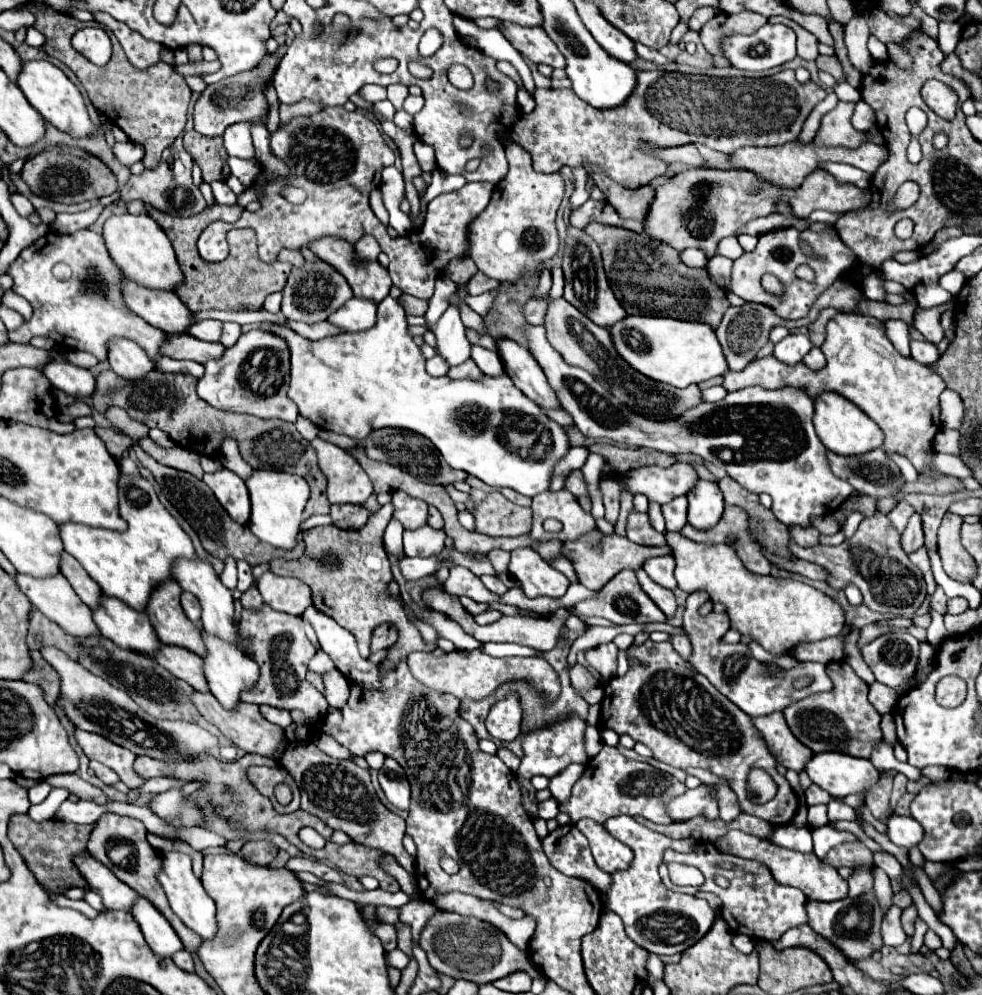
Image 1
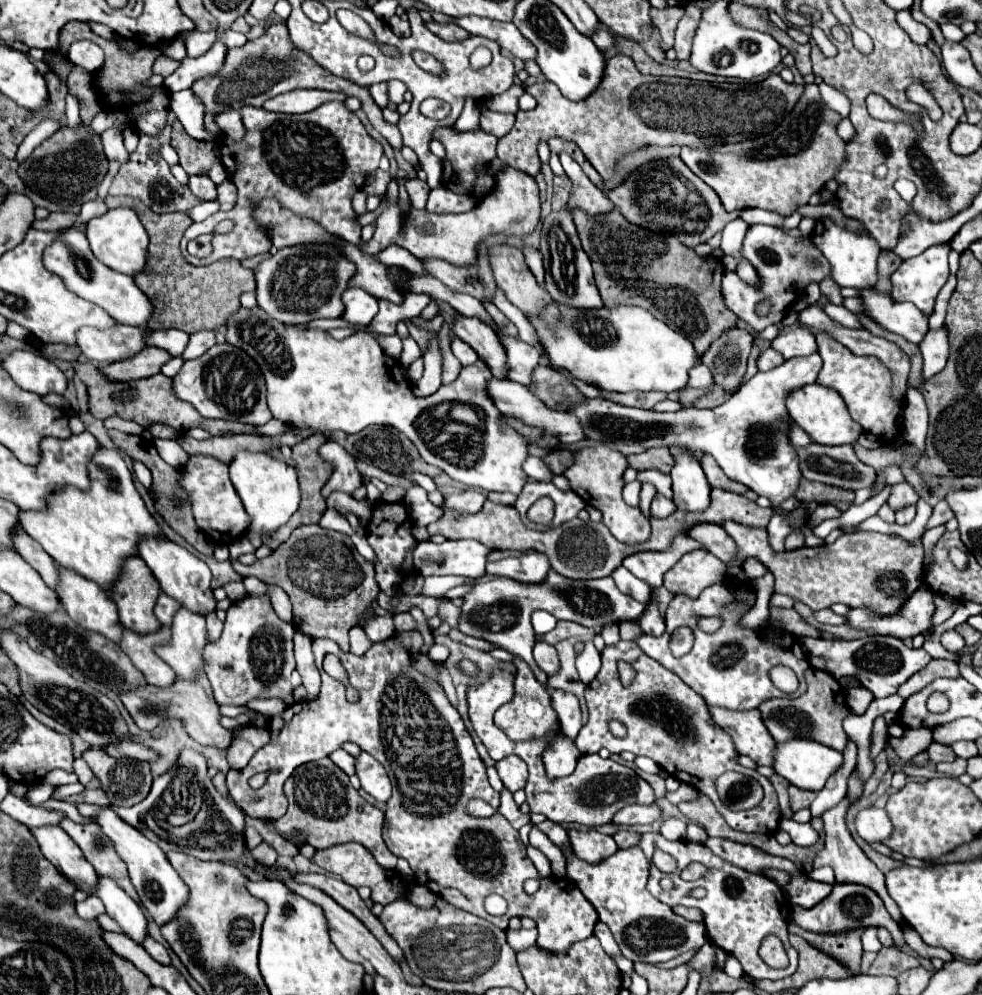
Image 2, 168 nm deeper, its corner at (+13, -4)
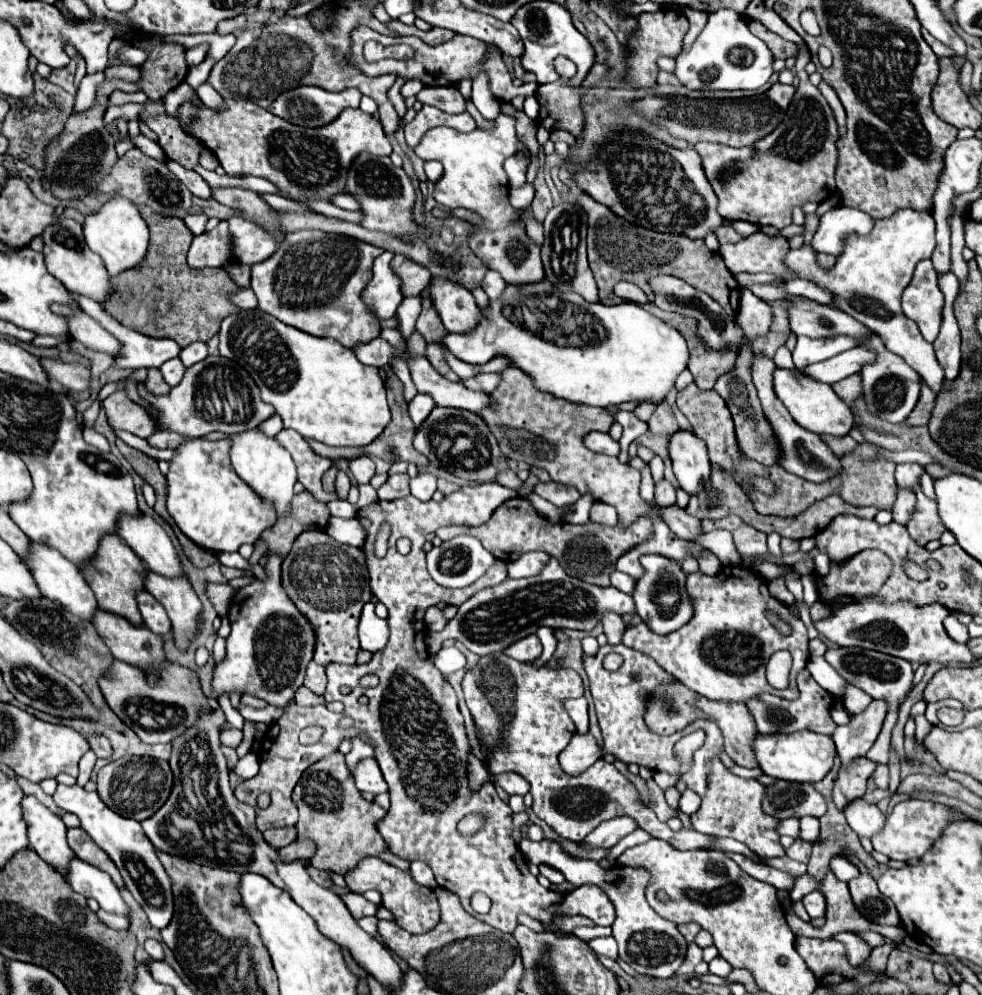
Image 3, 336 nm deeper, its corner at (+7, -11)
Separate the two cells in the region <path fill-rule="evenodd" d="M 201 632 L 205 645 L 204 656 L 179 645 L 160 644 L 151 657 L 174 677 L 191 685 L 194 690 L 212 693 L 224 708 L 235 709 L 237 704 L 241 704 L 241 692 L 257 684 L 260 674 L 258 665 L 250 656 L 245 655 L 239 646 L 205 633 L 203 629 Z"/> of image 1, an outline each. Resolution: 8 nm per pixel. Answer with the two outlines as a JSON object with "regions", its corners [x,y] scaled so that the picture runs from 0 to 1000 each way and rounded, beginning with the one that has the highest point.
{"regions":[[[[205,632],[209,648],[209,658],[206,659],[206,672],[213,696],[216,696],[230,713],[239,713],[245,708],[245,695],[258,691],[264,681],[264,671],[259,663],[248,657],[247,653],[233,644],[225,643]]],[[[163,647],[154,660],[177,680],[195,688],[198,693],[213,695],[207,678],[205,658],[182,648]]]]}

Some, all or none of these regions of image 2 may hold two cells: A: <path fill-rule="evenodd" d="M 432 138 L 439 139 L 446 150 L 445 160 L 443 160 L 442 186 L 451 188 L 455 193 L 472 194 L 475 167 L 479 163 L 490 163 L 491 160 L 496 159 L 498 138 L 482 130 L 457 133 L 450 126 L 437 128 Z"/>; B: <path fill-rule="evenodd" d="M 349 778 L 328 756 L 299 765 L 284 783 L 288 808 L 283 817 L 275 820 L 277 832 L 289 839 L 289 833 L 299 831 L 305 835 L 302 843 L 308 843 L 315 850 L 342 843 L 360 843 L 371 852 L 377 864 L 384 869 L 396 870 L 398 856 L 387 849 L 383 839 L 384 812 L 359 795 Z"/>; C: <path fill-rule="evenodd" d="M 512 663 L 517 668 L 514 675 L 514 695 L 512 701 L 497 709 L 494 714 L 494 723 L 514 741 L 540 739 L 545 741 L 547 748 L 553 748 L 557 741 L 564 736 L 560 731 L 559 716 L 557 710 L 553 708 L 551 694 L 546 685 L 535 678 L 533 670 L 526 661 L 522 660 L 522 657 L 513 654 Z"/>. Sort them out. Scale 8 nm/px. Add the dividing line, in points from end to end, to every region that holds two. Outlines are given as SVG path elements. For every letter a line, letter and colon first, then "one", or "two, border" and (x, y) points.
A: one
B: one
C: one

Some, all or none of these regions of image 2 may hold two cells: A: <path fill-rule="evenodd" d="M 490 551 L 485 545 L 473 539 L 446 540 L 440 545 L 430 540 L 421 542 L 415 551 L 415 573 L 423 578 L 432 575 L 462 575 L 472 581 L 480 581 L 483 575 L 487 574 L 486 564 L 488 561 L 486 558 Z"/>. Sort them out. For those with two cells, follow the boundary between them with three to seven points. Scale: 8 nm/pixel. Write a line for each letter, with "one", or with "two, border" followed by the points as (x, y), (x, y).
A: one

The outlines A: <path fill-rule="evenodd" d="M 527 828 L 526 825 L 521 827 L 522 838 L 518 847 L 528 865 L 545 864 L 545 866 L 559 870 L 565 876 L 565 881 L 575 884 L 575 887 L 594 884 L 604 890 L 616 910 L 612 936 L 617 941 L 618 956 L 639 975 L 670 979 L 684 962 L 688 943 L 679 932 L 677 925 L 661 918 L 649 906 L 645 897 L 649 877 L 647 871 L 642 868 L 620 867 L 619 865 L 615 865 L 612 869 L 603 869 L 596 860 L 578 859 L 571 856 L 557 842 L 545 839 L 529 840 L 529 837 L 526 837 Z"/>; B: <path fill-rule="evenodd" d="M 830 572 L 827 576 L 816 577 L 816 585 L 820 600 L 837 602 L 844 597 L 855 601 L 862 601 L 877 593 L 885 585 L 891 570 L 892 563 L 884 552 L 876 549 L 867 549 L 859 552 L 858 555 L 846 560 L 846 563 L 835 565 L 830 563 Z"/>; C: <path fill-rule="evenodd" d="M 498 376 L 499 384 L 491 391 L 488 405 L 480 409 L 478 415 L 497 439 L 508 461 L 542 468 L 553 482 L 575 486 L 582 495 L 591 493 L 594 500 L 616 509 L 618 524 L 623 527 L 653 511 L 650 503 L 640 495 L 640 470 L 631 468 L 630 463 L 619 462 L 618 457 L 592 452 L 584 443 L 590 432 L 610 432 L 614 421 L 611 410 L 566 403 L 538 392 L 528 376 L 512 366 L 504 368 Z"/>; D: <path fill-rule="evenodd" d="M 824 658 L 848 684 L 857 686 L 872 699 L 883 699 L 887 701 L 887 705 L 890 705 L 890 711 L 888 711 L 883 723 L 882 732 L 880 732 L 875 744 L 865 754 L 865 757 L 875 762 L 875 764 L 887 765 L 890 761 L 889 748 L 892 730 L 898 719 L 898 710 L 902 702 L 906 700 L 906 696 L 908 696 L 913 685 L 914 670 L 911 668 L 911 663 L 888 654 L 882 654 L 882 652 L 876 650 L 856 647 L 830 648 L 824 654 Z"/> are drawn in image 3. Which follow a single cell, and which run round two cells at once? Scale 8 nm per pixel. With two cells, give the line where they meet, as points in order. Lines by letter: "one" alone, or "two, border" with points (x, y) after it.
A: one
B: one
C: one
D: one

